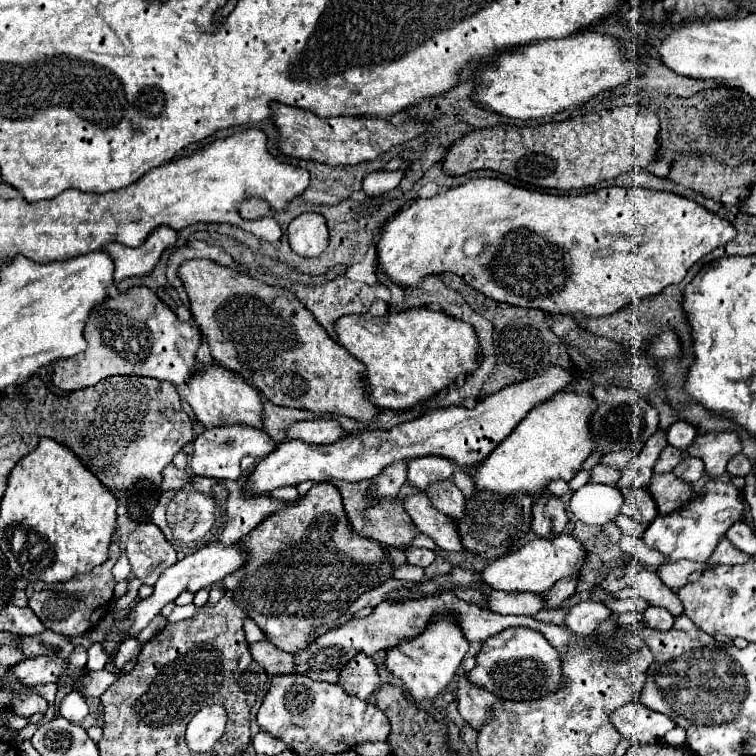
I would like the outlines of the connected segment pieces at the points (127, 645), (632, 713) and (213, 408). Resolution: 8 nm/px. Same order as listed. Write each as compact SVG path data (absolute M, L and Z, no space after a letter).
M136 637L126 639L126 641L120 645L120 649L118 649L116 657L114 657L114 665L116 665L116 669L122 669L130 659L138 659L142 647L144 647L144 645L142 645Z
M626 703L608 719L622 737L634 743L656 743L676 727L668 715L656 713L640 703Z
M208 367L204 371L198 371L188 381L188 395L186 401L190 403L192 411L196 413L196 419L206 427L224 427L224 425L248 425L256 429L264 429L262 413L262 397L256 389L248 387L236 373L224 369L224 367Z

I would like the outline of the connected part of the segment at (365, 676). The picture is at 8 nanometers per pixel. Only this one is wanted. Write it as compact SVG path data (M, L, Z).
M358 653L340 673L338 683L344 687L348 695L354 695L358 699L368 699L374 689L380 687L380 675L376 663L364 655Z

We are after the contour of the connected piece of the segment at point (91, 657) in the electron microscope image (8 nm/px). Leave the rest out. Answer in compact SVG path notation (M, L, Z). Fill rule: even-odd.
M92 643L88 647L88 663L86 663L86 669L100 671L100 669L104 669L106 663L108 663L108 655L102 653L102 645L100 643Z

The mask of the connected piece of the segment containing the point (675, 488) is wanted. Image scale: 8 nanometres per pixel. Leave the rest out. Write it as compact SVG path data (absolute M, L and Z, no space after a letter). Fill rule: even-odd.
M672 473L654 475L650 485L648 485L648 491L656 501L660 515L674 513L696 497L692 487L688 483L676 479Z

